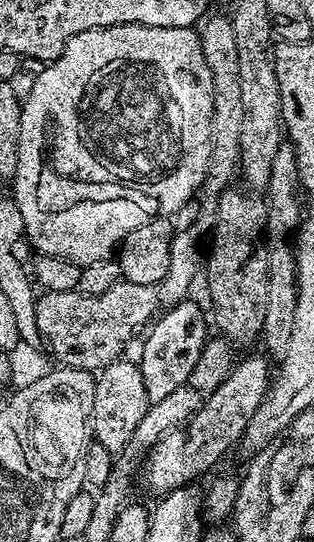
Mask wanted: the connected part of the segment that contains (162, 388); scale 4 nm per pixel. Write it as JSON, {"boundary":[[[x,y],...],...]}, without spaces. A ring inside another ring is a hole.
{"boundary":[[[188,297],[182,303],[168,306],[167,312],[164,310],[150,324],[146,332],[147,340],[143,343],[143,352],[137,356],[137,362],[145,383],[148,404],[162,401],[165,397],[169,397],[169,393],[181,389],[185,381],[189,381],[193,373],[193,365],[197,365],[203,346],[207,344],[209,319],[208,316],[207,319],[203,316],[202,309],[193,300],[194,298]]]}

